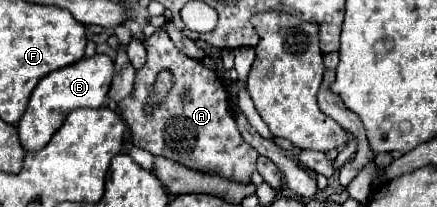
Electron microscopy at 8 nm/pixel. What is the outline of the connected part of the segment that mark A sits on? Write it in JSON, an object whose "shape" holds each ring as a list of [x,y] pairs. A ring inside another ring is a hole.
{"shape":[[[157,30],[153,36],[145,38],[143,44],[147,50],[147,62],[141,70],[137,70],[133,94],[119,102],[119,112],[133,134],[133,144],[155,156],[159,154],[171,158],[191,170],[211,176],[225,176],[227,180],[241,180],[241,184],[247,184],[255,172],[259,152],[241,140],[237,122],[233,120],[229,94],[217,74],[205,68],[203,62],[187,58],[179,48],[175,48],[163,30]],[[161,70],[173,72],[175,86],[161,108],[157,108],[151,116],[141,118],[141,106],[145,104],[149,88]]]}

